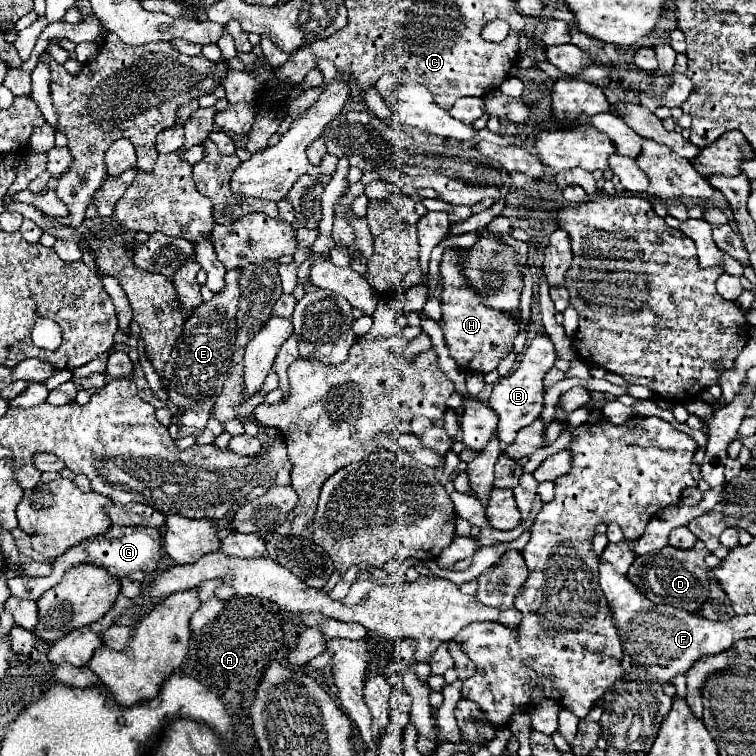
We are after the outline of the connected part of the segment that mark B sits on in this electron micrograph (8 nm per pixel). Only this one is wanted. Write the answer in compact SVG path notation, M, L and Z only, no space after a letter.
M540 333L540 335L536 335L530 341L528 349L522 353L518 369L514 373L510 373L508 377L502 377L498 381L498 385L494 385L488 405L498 413L498 419L500 419L498 421L498 437L500 437L502 449L508 443L514 441L516 433L522 427L534 423L540 417L542 407L544 407L544 385L542 385L542 379L544 379L546 371L554 367L554 361L556 361L554 345L552 345L552 341L550 341L550 337L546 333Z

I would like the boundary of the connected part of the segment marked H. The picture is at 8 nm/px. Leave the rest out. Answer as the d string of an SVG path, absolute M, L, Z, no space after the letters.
M446 251L440 263L442 273L442 319L438 327L444 333L448 351L452 359L460 367L470 367L478 373L490 373L498 367L498 363L512 351L514 339L518 335L520 313L506 315L496 309L486 307L474 289L466 285L466 279L458 271L458 255L454 251Z

